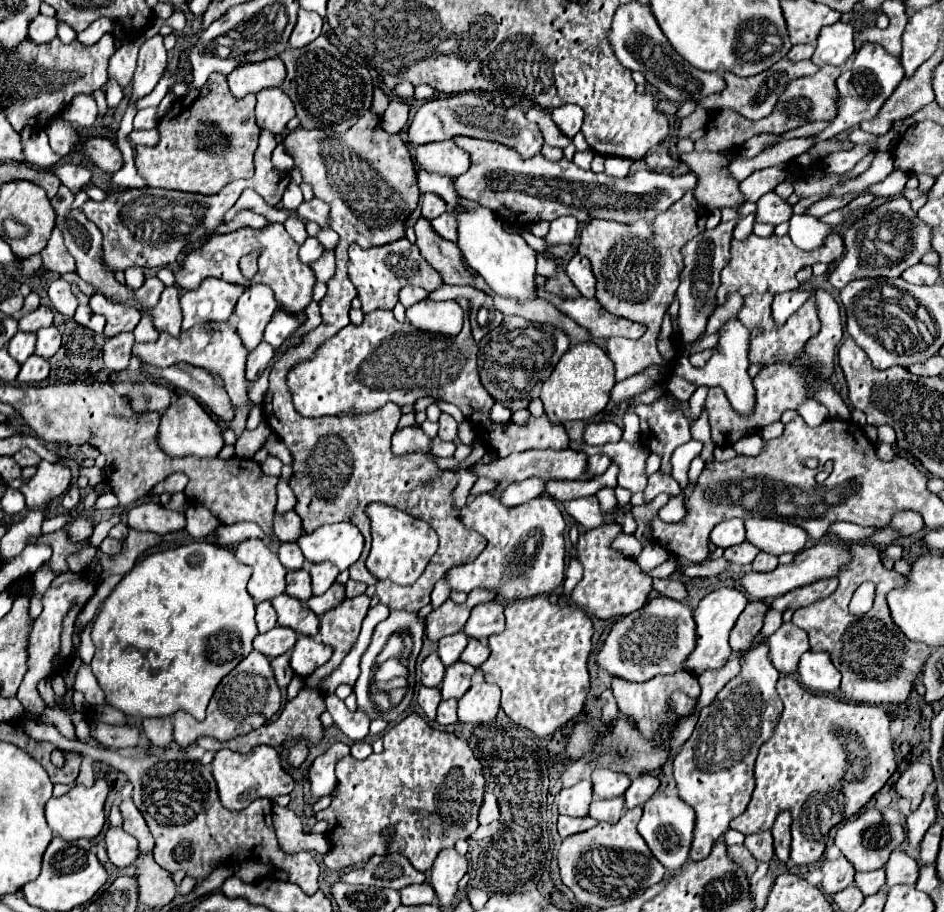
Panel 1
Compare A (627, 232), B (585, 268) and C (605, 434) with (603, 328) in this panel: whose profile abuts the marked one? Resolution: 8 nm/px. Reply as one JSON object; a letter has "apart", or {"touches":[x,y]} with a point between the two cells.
{"A":{"touches":[625,318]},"B":{"touches":[587,297]},"C":"apart"}

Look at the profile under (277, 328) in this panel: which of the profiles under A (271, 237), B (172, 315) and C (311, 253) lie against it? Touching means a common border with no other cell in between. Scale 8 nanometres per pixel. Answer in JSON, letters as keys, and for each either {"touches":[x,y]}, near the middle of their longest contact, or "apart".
{"A":{"touches":[291,311]},"B":"apart","C":"apart"}

